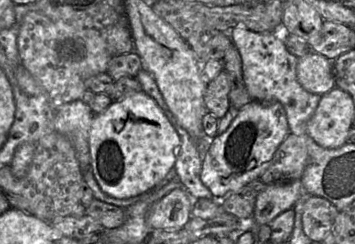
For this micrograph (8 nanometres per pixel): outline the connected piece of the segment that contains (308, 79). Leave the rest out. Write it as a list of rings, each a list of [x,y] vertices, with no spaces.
[[[312,50],[298,58],[296,74],[300,85],[313,94],[326,94],[336,86],[332,61]]]

